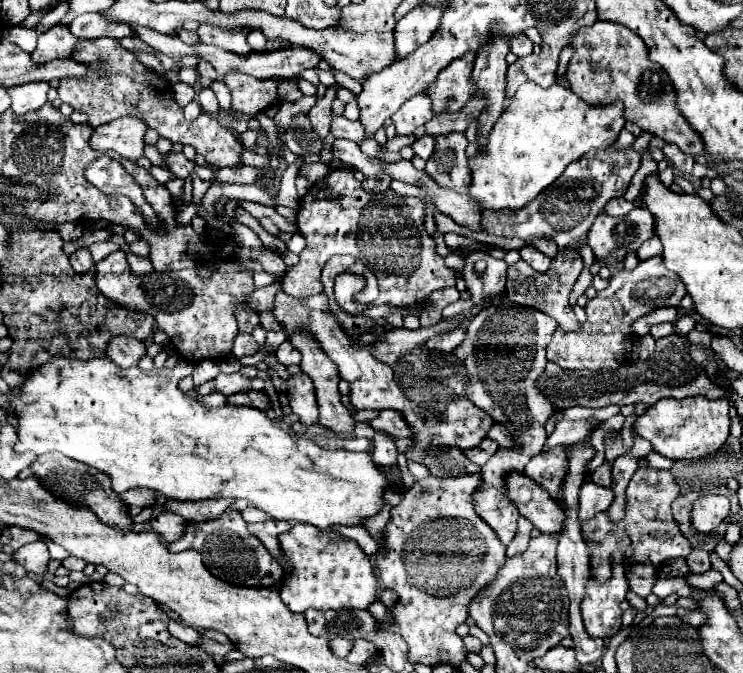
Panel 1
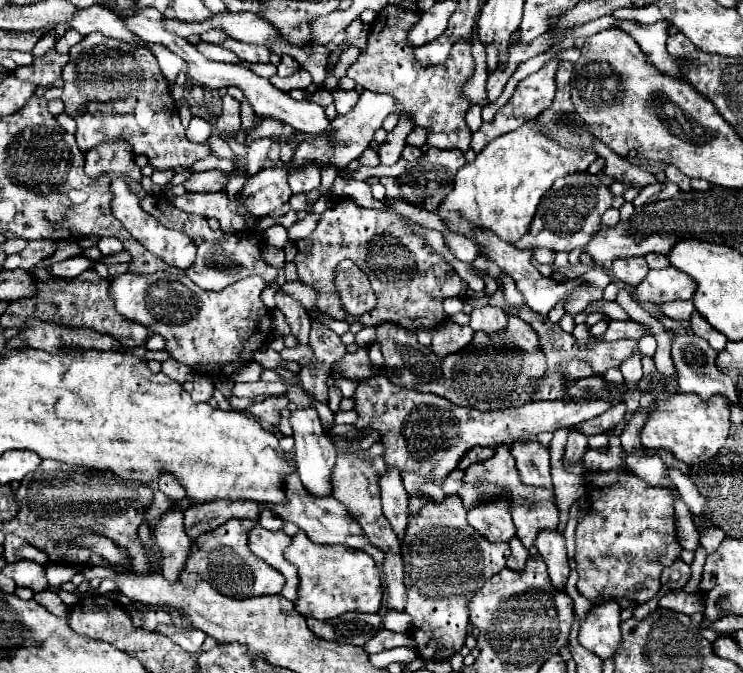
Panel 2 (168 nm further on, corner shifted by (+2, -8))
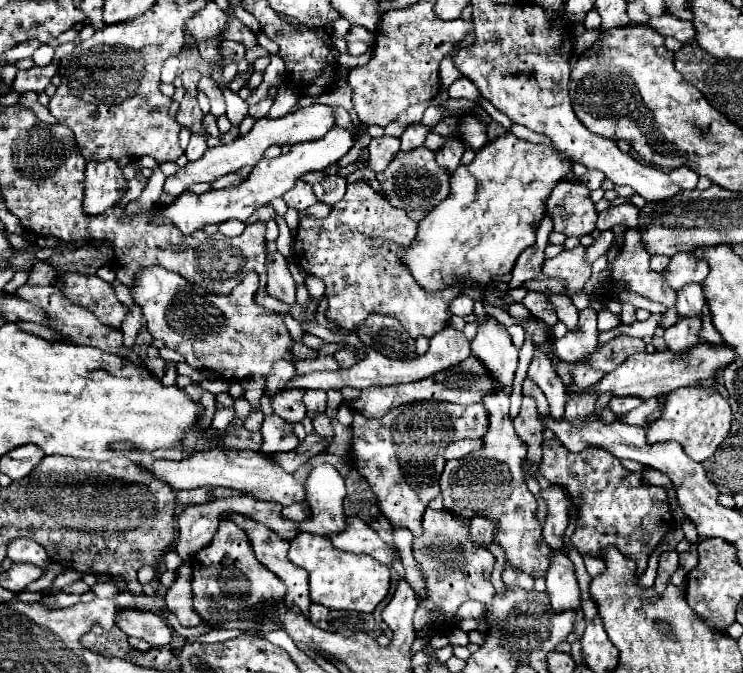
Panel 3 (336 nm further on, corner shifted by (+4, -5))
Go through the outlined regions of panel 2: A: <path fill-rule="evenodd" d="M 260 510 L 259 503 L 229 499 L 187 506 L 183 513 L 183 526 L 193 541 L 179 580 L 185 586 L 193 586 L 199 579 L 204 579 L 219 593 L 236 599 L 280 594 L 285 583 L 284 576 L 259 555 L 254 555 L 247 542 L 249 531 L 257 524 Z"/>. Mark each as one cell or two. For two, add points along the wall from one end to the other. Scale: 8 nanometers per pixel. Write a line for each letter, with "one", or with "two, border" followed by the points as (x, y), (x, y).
A: two, border (256, 522), (251, 518), (230, 518), (212, 530), (200, 534), (193, 539)

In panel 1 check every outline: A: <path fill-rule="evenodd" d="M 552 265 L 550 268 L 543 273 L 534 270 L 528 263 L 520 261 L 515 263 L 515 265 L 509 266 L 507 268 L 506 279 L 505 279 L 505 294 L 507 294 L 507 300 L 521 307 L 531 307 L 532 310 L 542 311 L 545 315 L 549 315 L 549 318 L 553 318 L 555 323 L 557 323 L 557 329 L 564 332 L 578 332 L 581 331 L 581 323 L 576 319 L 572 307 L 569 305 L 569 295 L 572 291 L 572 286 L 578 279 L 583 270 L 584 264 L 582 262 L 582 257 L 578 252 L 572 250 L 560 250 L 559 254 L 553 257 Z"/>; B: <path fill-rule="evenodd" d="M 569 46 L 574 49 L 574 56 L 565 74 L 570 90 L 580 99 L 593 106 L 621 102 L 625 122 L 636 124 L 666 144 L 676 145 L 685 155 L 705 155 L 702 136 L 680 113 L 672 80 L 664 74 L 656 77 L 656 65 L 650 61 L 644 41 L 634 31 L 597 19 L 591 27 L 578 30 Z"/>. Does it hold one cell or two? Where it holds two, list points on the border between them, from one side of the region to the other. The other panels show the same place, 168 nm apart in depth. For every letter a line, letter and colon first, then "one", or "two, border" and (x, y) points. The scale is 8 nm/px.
A: one
B: one

